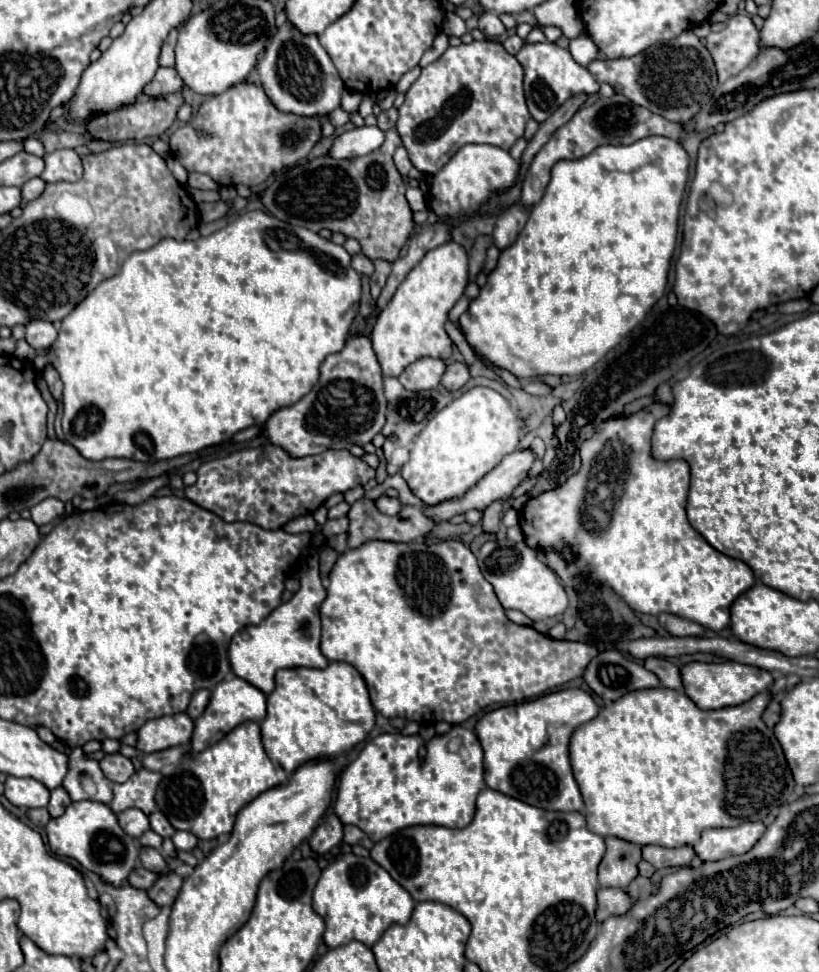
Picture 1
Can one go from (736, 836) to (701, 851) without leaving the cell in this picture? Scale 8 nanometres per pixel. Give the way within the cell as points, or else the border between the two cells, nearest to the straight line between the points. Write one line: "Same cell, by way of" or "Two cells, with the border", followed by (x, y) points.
Same cell, by way of (706, 840)

